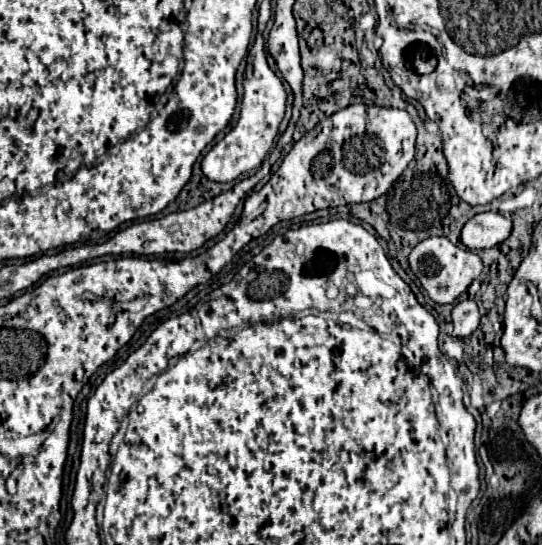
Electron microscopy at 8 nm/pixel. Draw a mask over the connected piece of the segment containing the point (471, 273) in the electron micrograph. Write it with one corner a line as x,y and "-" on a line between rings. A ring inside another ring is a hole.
432,236
432,238
426,238
424,242
418,242
408,256
408,264
414,276
420,280
422,288
436,304
452,304
482,272
480,256
476,256
470,250
462,250
454,246
444,236

